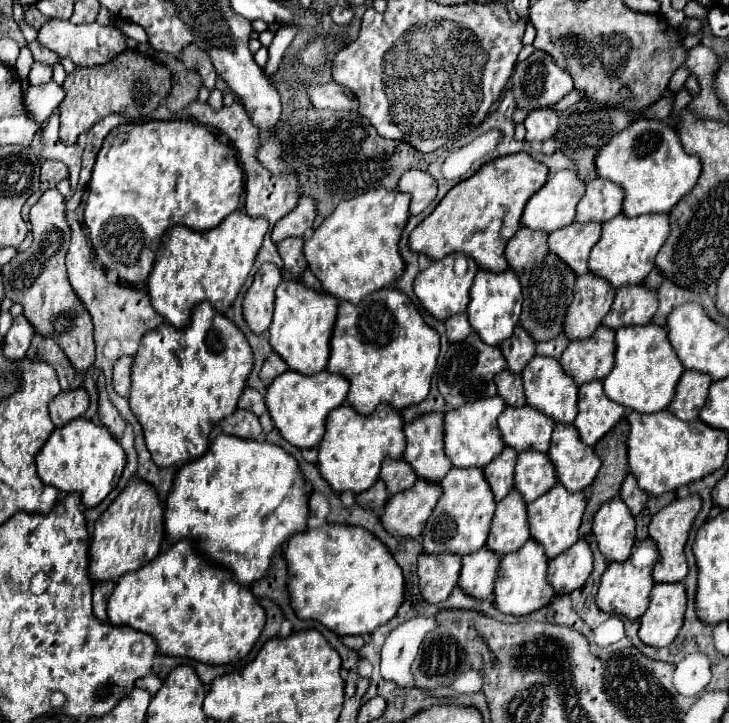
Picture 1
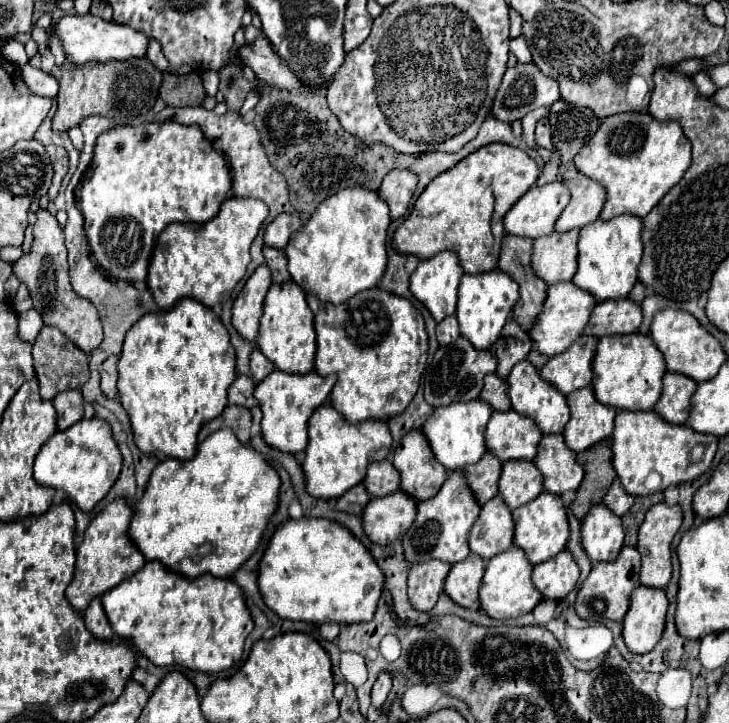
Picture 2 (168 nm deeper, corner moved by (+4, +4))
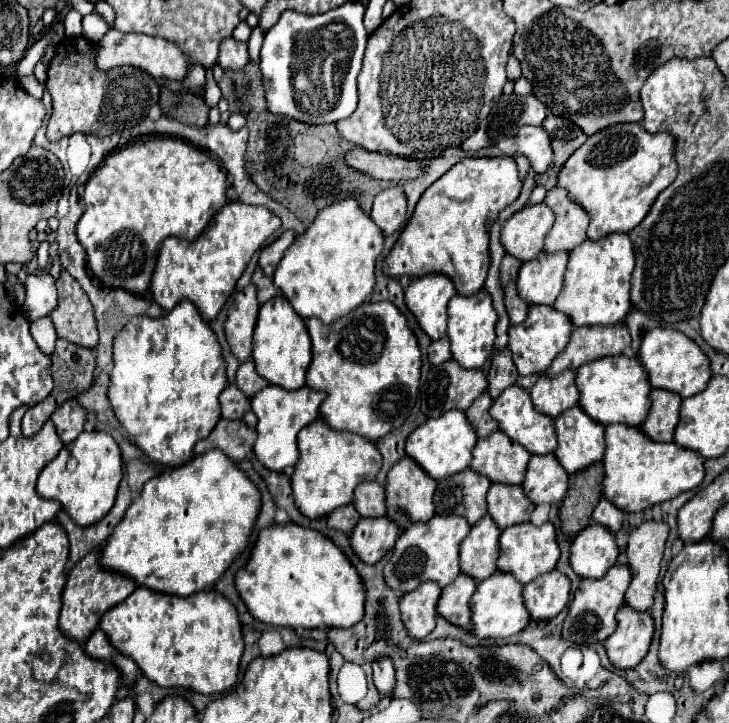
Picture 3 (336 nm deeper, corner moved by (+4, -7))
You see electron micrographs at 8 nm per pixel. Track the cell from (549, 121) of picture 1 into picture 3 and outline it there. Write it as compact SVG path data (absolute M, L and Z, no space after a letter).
M525 126L517 132L515 152L525 156L535 172L545 172L553 160L551 140L543 126Z

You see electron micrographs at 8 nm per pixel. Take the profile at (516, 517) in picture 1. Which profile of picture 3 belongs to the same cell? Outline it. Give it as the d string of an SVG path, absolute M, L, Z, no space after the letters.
M483 516L471 526L471 532L465 536L459 548L459 566L463 574L485 580L495 572L499 534L501 530L489 516Z

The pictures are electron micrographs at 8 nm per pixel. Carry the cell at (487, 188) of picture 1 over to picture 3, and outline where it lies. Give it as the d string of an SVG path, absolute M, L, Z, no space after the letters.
M511 156L463 158L423 192L411 220L383 262L383 274L389 278L419 278L441 272L453 280L457 294L473 296L483 288L491 264L489 228L495 224L497 214L519 198L521 186Z

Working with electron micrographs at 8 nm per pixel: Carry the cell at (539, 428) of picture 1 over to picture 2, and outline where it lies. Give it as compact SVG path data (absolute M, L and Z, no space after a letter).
M513 409L505 413L495 411L485 429L487 449L493 451L501 461L533 459L537 455L541 437L541 429L537 429L529 417L513 413Z

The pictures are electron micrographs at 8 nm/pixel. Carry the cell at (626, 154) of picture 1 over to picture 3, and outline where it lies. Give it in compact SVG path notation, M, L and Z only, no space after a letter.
M613 124L589 136L585 144L581 144L581 148L577 148L573 156L569 156L569 160L563 164L559 172L557 186L567 190L569 198L589 214L591 218L587 228L589 240L599 240L601 236L613 232L629 232L645 218L659 192L665 190L675 180L677 164L673 154L675 154L675 138L669 132L649 134L641 124Z

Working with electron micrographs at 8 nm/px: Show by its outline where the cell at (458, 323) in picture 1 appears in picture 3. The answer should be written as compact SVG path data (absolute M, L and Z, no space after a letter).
M441 338L441 340L435 340L431 342L429 346L429 362L433 366L439 366L443 362L451 360L451 348L449 348L449 340L447 338Z

